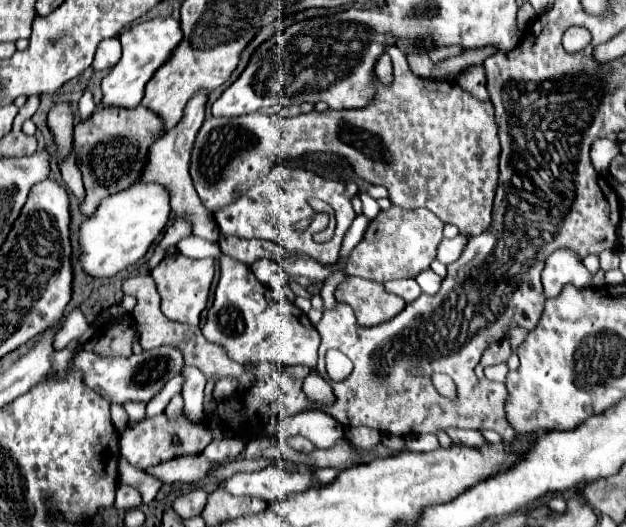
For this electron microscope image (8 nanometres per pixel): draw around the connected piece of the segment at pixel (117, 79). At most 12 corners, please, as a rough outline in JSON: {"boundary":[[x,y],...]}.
{"boundary":[[157,16],[119,36],[123,56],[99,106],[139,106],[147,80],[181,42]]}

